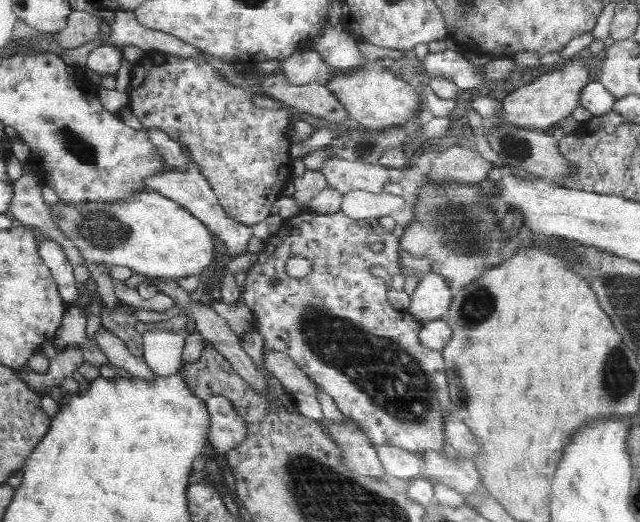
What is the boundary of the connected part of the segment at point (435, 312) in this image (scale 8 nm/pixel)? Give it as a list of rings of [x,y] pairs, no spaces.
[[[426,274],[420,277],[417,288],[411,294],[406,312],[419,325],[428,324],[431,320],[442,320],[454,296],[455,293],[451,292],[443,278]]]

